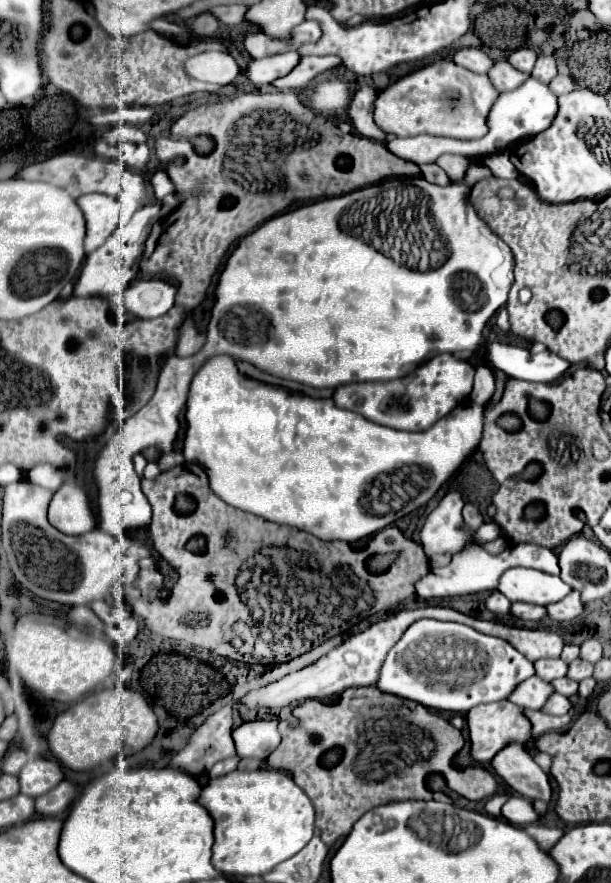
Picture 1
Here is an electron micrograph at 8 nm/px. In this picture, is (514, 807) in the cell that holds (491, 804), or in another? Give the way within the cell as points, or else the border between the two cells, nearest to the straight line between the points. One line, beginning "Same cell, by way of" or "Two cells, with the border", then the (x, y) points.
Two cells, with the border (502, 817), (502, 807), (504, 806), (504, 803), (506, 803), (506, 801), (508, 801), (509, 799)

